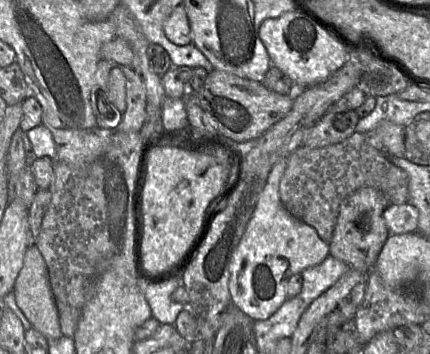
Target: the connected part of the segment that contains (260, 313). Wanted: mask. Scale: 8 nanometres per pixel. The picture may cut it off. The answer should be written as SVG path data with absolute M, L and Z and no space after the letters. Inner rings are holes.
M282 159L272 167L266 185L261 192L248 226L232 254L229 265L229 292L233 304L254 321L270 318L288 299L286 285L290 277L305 269L322 263L329 255L329 244L325 243L310 225L292 216L281 202L279 186L287 167L288 159Z

